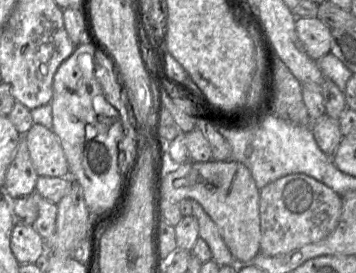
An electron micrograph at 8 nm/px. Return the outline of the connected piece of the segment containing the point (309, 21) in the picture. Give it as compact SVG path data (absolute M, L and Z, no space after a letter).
M297 17L296 33L304 51L319 60L331 50L331 28L318 17Z

